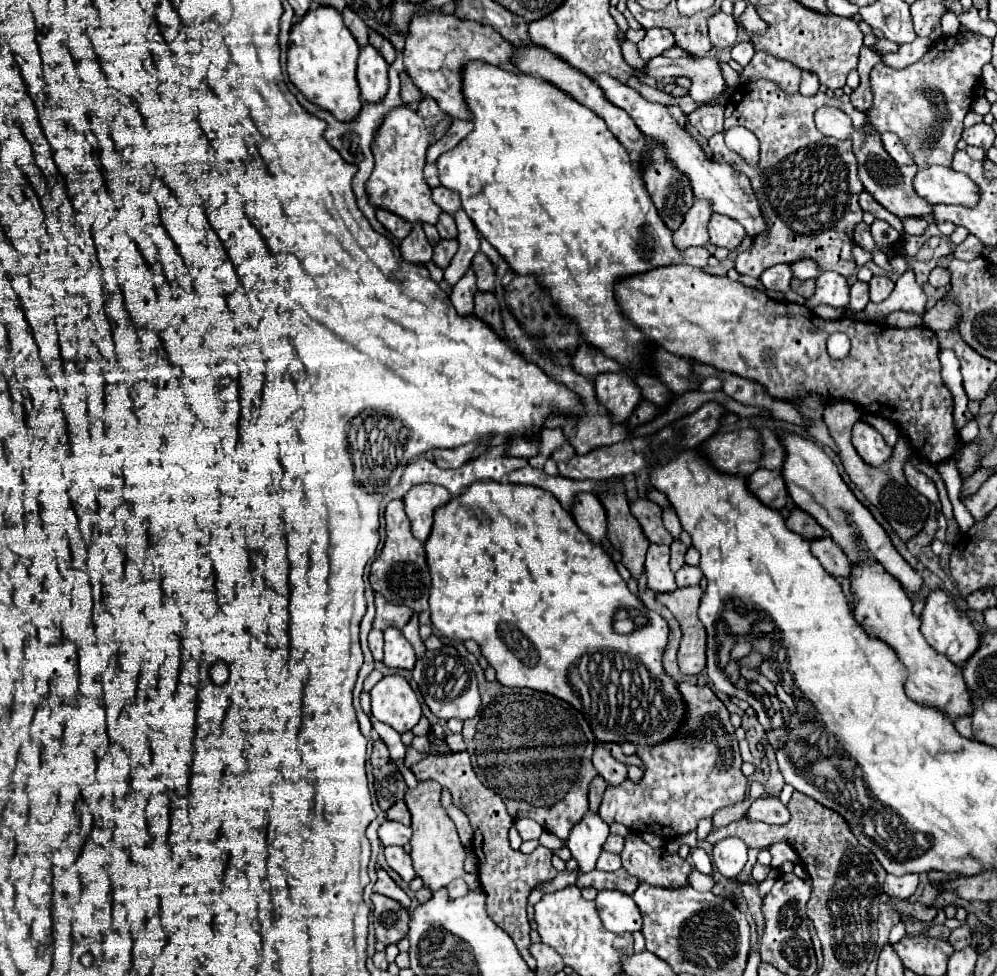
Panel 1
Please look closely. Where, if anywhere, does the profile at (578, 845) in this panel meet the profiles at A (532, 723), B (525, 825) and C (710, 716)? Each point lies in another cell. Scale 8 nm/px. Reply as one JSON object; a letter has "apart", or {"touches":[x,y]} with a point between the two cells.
{"A":{"touches":[575,824]},"B":"apart","C":{"touches":[602,819]}}

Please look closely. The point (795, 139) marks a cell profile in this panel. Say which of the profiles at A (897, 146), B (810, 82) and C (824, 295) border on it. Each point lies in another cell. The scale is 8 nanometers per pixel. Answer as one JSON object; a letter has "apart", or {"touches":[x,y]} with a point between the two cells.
{"A":"apart","B":{"touches":[808,96]},"C":{"touches":[836,272]}}

